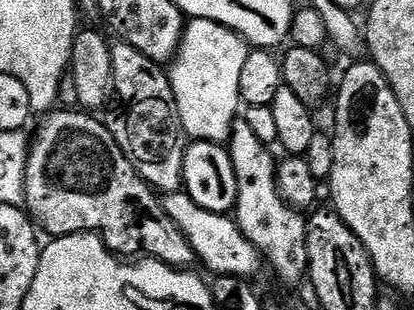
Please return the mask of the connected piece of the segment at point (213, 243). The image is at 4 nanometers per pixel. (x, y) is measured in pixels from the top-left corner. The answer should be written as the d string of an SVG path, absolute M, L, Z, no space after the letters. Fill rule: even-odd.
M166 193L160 198L163 211L186 237L198 262L206 265L217 277L244 277L253 279L263 269L263 258L243 235L236 220L224 213L212 213L189 198L188 193Z

